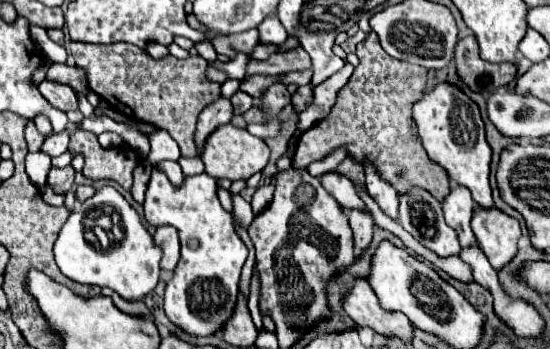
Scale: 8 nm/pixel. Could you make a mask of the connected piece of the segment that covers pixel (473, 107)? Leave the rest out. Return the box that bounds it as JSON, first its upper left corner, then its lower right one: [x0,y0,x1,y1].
[414,83,494,209]

